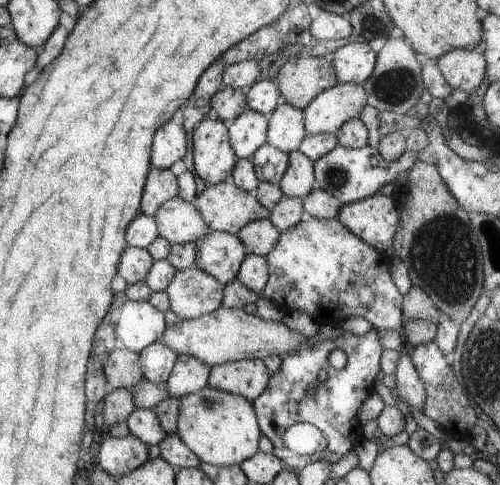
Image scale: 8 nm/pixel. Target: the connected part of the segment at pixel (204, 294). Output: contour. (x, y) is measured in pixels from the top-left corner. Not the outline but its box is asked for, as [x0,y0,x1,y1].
[166,269,224,319]

